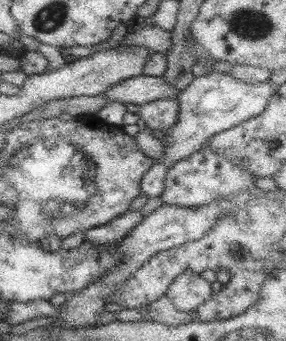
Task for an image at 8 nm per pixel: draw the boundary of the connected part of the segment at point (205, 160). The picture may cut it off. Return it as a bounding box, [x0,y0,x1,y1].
[161,148,255,207]

